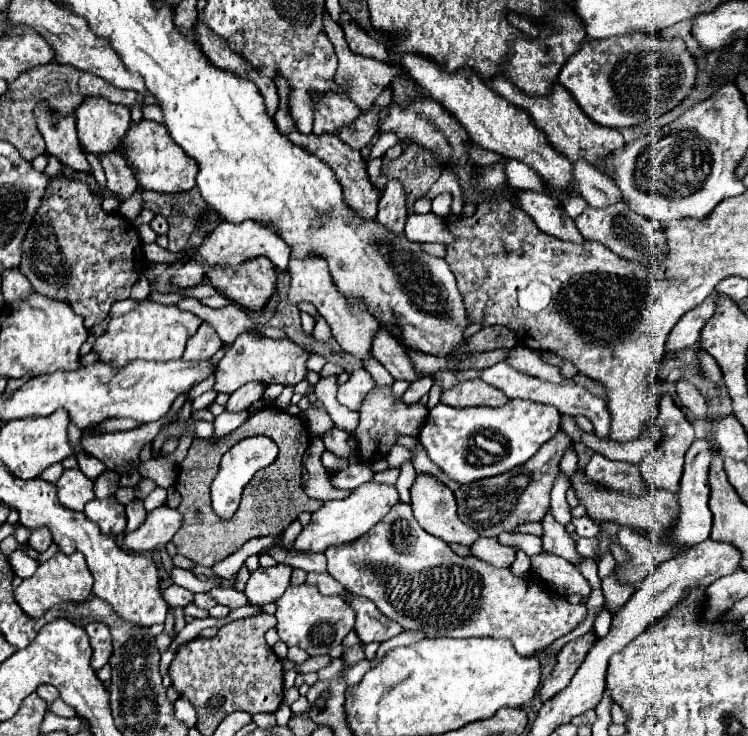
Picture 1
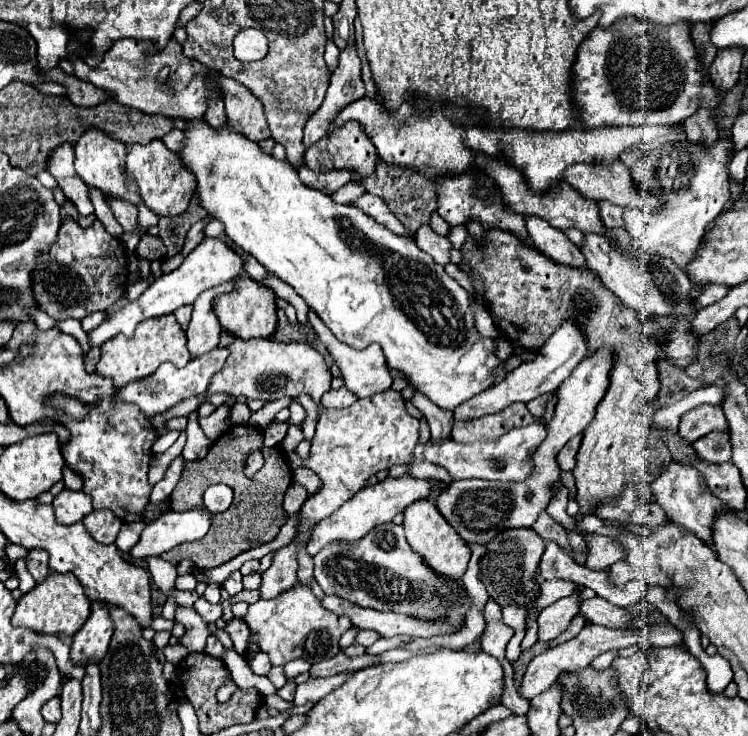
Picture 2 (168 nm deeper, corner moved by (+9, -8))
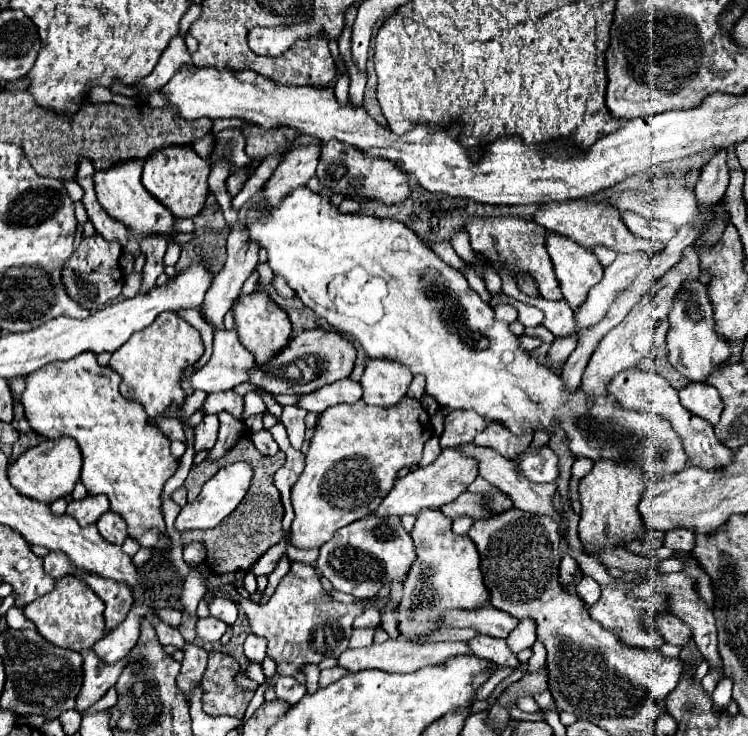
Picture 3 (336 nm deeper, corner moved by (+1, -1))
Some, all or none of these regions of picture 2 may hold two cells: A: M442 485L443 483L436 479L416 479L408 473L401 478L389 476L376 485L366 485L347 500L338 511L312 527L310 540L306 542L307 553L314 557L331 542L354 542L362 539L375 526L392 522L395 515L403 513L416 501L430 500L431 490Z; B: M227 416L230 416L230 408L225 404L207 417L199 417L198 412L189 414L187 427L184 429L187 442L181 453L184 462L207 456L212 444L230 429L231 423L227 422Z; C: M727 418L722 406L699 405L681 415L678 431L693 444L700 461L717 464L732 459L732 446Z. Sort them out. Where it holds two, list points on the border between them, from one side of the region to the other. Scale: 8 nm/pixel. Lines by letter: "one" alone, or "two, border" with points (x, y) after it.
A: one
B: two, border (199, 417), (197, 419), (199, 428), (213, 442)
C: two, border (727, 430), (715, 429), (697, 438), (692, 443)

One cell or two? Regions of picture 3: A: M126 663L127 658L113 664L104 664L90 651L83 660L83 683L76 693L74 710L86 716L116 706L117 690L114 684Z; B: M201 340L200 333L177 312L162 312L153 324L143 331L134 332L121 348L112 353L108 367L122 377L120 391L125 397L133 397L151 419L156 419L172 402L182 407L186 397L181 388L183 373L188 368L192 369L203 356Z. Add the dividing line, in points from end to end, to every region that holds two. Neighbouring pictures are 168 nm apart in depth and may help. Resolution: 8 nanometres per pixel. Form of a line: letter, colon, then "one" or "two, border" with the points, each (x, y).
A: two, border (113, 686), (97, 701), (81, 714)
B: one

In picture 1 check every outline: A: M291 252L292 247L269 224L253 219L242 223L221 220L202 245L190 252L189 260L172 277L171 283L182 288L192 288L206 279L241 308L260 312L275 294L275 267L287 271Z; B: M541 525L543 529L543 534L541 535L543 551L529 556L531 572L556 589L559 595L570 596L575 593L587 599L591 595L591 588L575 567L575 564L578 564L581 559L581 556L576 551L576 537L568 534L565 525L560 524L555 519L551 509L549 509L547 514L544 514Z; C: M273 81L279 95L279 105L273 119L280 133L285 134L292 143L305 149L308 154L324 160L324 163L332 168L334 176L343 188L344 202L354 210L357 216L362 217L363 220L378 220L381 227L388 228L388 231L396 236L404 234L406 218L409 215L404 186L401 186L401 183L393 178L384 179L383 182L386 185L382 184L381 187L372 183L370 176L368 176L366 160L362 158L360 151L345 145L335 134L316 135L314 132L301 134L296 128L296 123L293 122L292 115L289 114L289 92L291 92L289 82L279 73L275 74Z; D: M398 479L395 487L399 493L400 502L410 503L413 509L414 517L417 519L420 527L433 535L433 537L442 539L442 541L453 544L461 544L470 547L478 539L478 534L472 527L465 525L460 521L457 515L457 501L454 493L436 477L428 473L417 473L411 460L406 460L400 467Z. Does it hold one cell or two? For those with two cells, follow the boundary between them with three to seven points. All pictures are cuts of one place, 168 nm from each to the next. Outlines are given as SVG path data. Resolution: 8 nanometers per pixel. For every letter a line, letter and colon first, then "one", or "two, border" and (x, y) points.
A: two, border (275, 266), (265, 256), (257, 255), (235, 267), (211, 265), (206, 269), (206, 278)
B: two, border (543, 550), (558, 554), (574, 564)
C: two, border (381, 186), (377, 203), (376, 219)
D: two, border (416, 472), (409, 487), (410, 502)

